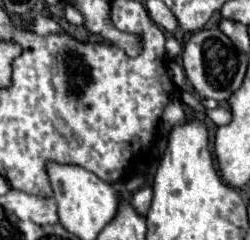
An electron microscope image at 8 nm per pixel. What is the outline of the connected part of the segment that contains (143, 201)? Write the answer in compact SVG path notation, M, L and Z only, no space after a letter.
M140 188L140 190L136 190L134 196L132 196L132 200L130 200L132 208L134 208L140 216L144 216L144 214L148 212L150 202L152 202L152 188Z

